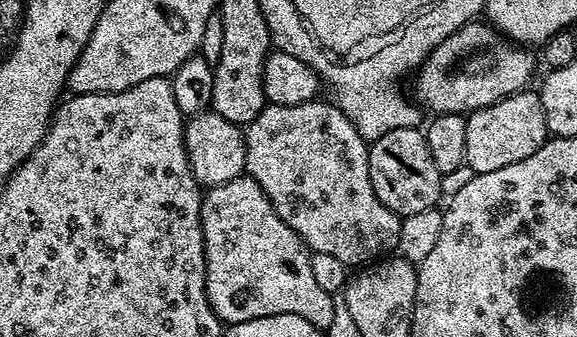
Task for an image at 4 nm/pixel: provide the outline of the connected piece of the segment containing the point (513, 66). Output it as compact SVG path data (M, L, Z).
M476 19L433 47L414 74L414 100L424 110L432 109L430 112L435 115L476 113L481 107L524 92L530 86L527 84L535 73L535 65L537 69L537 57L530 48L507 40L498 29Z

